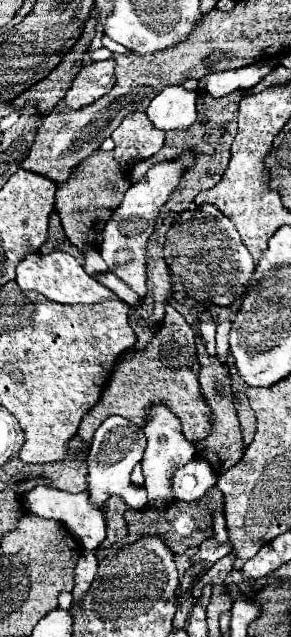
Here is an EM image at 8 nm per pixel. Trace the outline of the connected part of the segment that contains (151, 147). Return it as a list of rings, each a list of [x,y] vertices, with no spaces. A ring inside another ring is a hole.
[[[132,112],[124,116],[120,126],[112,132],[112,140],[116,142],[114,160],[122,174],[128,176],[136,162],[150,158],[162,148],[164,132],[148,120],[146,112]]]

